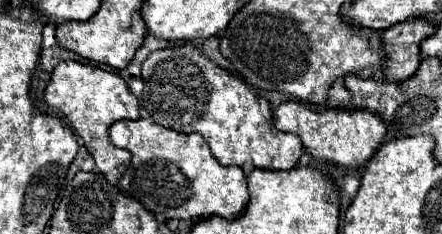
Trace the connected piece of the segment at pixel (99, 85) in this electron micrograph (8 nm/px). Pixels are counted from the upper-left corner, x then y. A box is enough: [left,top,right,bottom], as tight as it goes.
[44,61,138,185]

